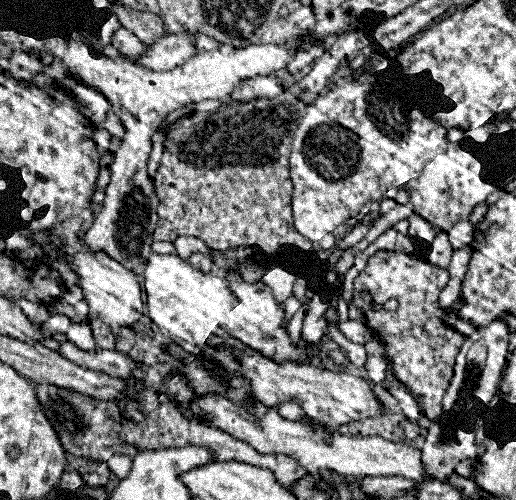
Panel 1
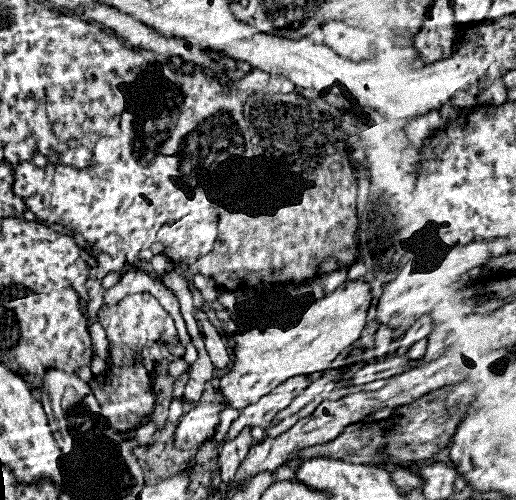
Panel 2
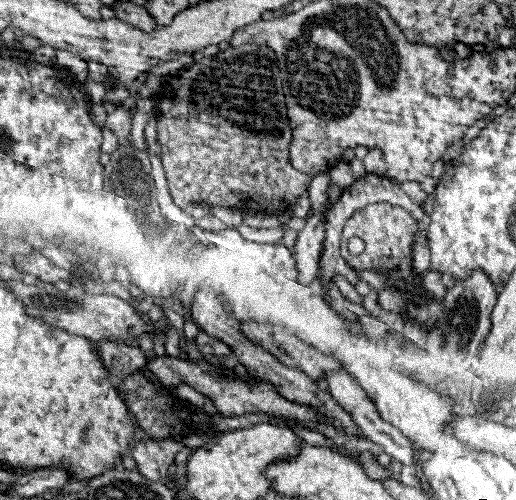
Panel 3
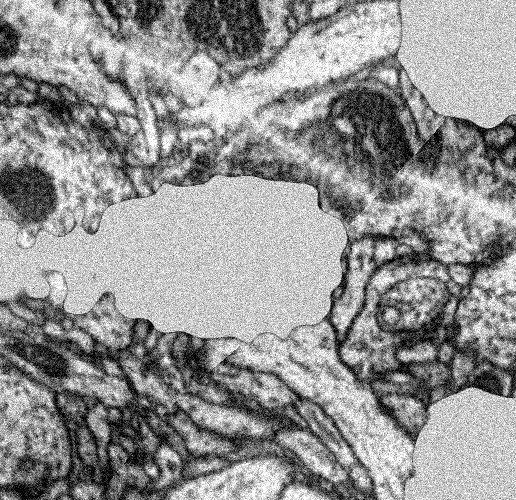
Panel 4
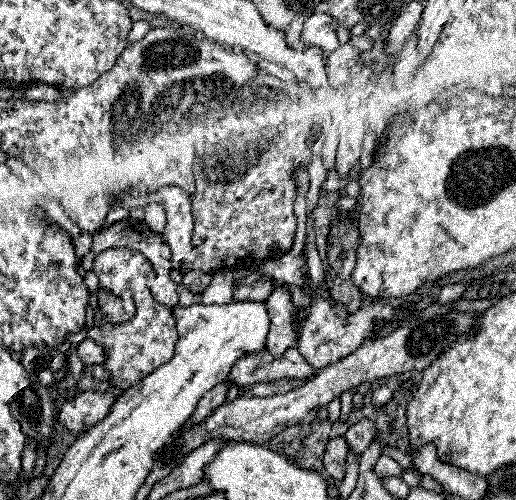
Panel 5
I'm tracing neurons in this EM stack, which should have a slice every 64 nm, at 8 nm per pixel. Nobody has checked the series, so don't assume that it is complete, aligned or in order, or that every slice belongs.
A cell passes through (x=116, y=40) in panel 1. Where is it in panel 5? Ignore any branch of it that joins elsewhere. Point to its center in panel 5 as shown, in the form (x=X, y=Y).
(x=337, y=65)

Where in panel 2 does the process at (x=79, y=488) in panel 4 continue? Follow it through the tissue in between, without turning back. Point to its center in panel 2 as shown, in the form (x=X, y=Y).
(x=438, y=476)

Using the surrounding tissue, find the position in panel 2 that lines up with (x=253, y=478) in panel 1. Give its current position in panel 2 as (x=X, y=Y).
(x=280, y=496)

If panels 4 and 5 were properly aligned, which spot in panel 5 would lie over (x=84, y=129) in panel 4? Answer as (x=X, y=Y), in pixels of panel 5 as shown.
(x=420, y=112)

